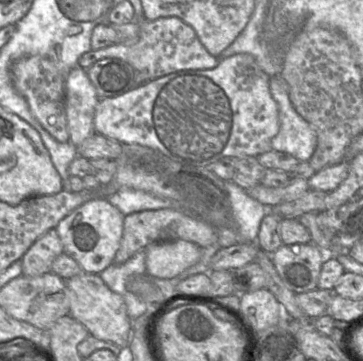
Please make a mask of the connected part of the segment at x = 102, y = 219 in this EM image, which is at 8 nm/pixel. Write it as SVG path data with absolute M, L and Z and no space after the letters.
M93 198L74 209L55 229L64 252L75 259L85 272L99 274L114 261L122 240L124 217L107 198Z

